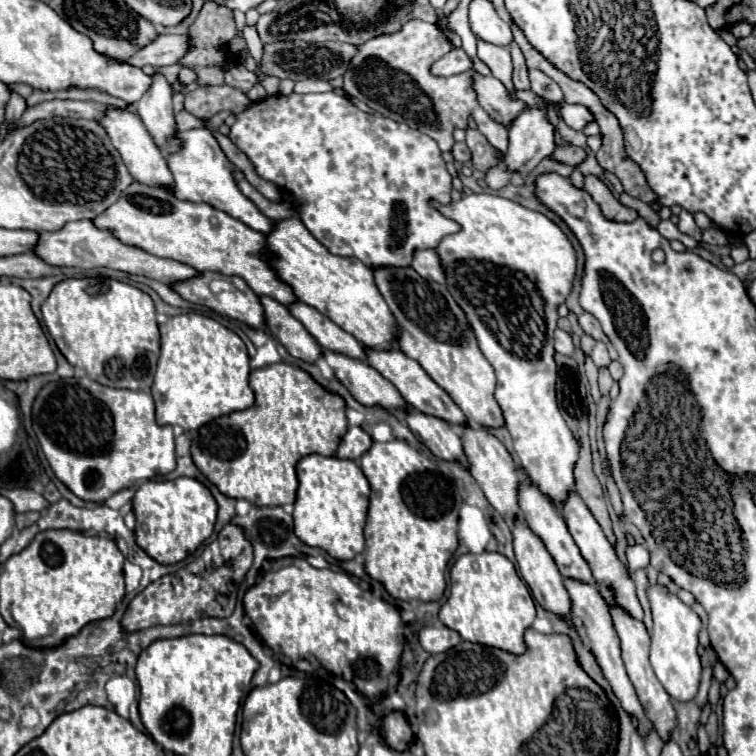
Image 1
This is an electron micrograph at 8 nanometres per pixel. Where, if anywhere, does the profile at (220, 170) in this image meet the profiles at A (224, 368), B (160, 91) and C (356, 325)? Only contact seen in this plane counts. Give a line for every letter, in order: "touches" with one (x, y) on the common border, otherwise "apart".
A: apart
B: touches (181, 145)
C: touches (273, 228)

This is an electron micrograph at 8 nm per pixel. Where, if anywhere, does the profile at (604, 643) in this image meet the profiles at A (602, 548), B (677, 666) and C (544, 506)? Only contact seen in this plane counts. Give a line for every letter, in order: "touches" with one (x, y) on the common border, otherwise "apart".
A: touches (600, 594)
B: apart
C: touches (578, 581)

